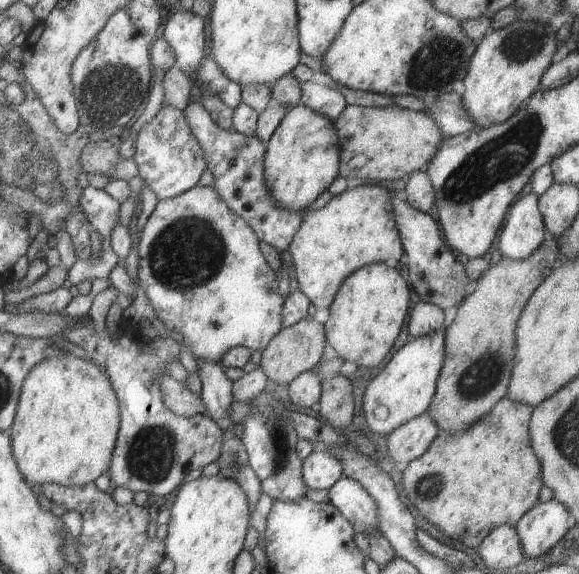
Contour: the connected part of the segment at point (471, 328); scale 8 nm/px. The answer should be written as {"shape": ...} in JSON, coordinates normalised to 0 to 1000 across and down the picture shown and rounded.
{"shape":[[[943,408],[931,432],[910,443],[900,453],[865,448],[858,460],[845,463],[824,488],[815,509],[789,537],[789,545],[777,568],[767,571],[769,624],[758,659],[755,659],[751,683],[744,704],[737,711],[741,728],[762,749],[805,749],[824,730],[841,721],[845,714],[876,686],[876,669],[883,659],[886,620],[889,617],[889,571],[900,551],[903,533],[917,512],[931,500],[952,476],[952,467],[965,446],[965,422],[962,411]]]}

